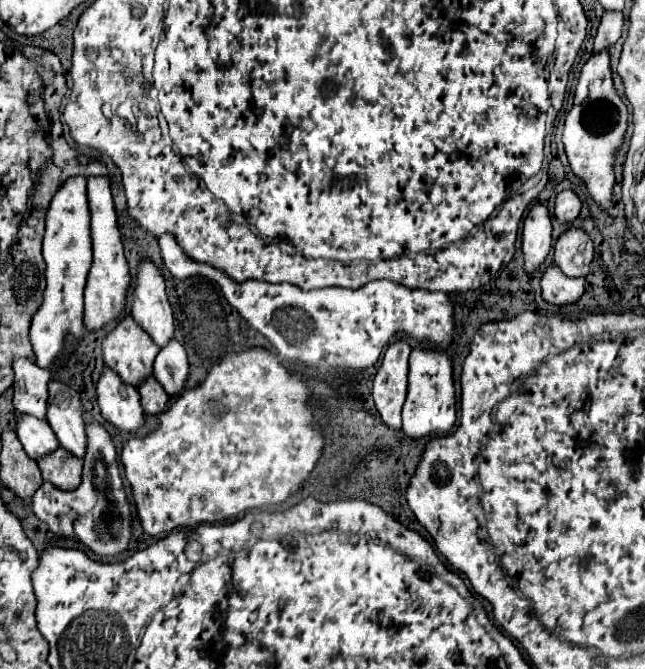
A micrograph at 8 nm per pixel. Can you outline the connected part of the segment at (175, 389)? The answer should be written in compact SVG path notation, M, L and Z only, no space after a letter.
M172 340L172 344L164 346L154 360L154 378L172 398L184 390L188 374L190 374L190 364L186 358L186 350L180 342Z

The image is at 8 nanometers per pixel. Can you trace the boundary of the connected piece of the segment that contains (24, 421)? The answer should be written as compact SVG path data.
M20 416L16 434L32 460L40 460L40 456L48 456L48 452L60 448L52 428L34 416Z

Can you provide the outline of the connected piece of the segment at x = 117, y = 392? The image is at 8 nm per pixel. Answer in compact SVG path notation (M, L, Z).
M104 368L98 384L98 404L102 416L124 432L136 432L144 426L144 412L140 406L140 394L134 386L124 384L116 372Z

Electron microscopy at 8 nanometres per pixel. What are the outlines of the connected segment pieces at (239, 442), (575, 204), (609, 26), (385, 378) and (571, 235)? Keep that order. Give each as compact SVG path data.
M250 348L244 354L228 354L218 364L214 364L212 370L208 372L206 380L200 386L192 388L190 392L182 392L176 400L172 400L170 410L166 410L158 416L160 426L156 432L148 434L144 440L130 440L124 444L122 464L124 464L126 478L132 484L132 494L134 494L134 502L136 502L144 532L150 536L158 536L162 532L172 532L174 528L182 528L182 526L192 528L192 526L198 526L204 522L222 522L226 518L234 518L236 514L240 514L244 510L250 510L250 508L260 508L264 504L280 504L290 494L294 494L298 490L300 482L314 468L316 460L322 454L322 446L324 446L324 438L320 436L318 430L312 428L312 412L306 406L306 400L308 400L308 388L304 386L302 378L296 374L290 374L284 366L280 366L278 358L264 348Z
M564 190L556 196L556 204L554 204L554 216L560 224L572 226L572 222L576 220L578 212L582 208L582 202L578 200L578 196L570 190Z
M604 12L602 22L598 26L598 34L594 38L594 52L602 52L614 46L622 36L622 26L624 26L622 12Z
M398 340L390 344L390 348L384 354L382 366L376 372L372 396L376 410L380 412L380 418L384 424L392 430L402 428L400 412L406 400L406 386L408 386L408 356L410 346L406 340Z
M568 228L554 246L554 264L570 278L586 276L592 256L592 240L580 228Z

